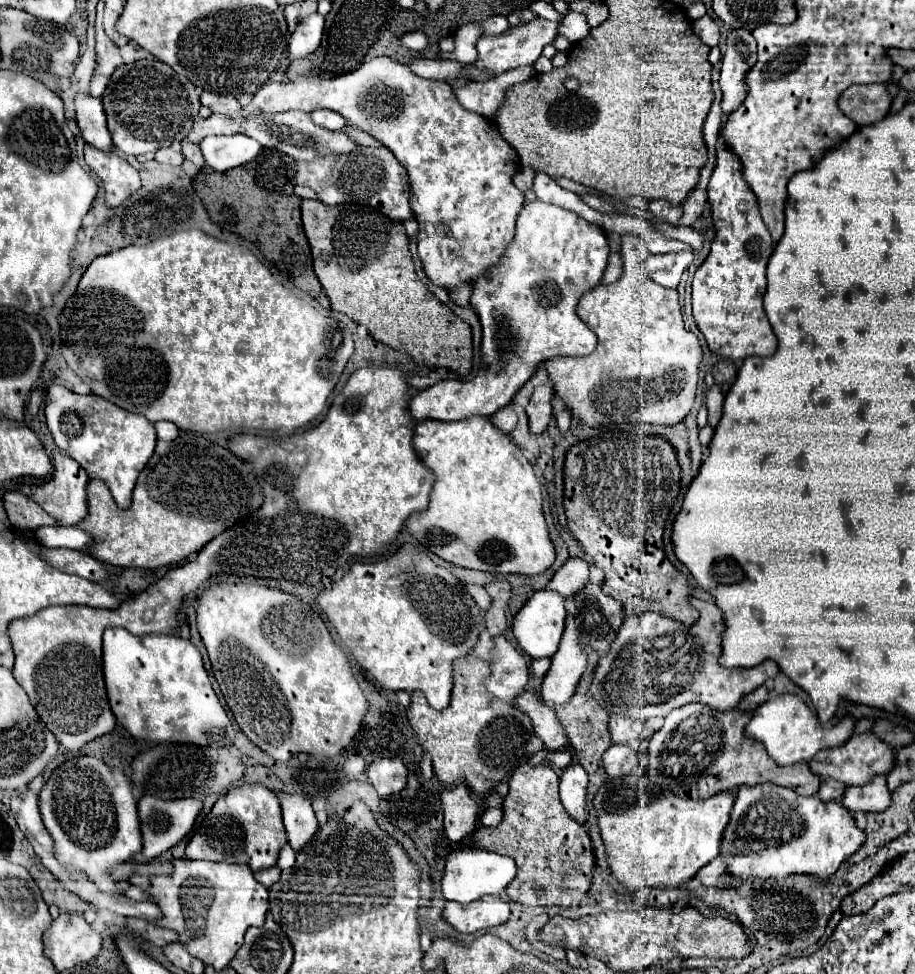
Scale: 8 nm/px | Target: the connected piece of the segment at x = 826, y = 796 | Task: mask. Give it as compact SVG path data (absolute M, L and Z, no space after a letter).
M824 782L818 790L818 798L822 802L832 802L832 800L840 802L844 796L844 790L846 790L846 786L842 786L840 782Z

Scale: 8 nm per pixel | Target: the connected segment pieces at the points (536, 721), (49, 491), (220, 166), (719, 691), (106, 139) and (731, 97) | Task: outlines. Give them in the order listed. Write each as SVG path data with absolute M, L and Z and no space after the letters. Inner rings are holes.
M526 690L516 706L530 716L532 726L534 726L534 734L544 742L546 750L562 750L568 744L566 732L562 728L562 724L558 722L558 716L554 712L554 708L546 706L536 694L532 694L530 690Z
M56 454L52 456L52 464L54 464L54 474L50 476L50 480L46 480L44 484L38 486L28 486L22 484L20 492L28 498L38 498L38 504L42 504L42 508L52 514L58 524L62 526L74 526L78 524L84 514L88 512L88 504L86 504L86 484L90 480L90 476L86 474L86 470L82 470L82 466L78 466L78 462L74 462L68 454Z
M234 134L204 138L200 142L200 150L204 154L206 166L216 172L226 172L254 160L262 152L262 146L246 134Z
M696 596L690 598L690 604L700 612L700 618L694 626L682 626L680 622L670 622L666 616L658 612L646 612L642 618L626 618L618 630L616 640L612 642L610 650L600 658L592 684L590 696L606 708L610 714L620 714L626 718L652 718L652 716L666 716L670 710L680 708L690 702L702 702L714 710L730 710L736 708L740 698L762 686L768 678L778 674L778 666L772 660L762 662L754 668L734 668L726 670L718 662L718 654L722 652L722 612L712 600L700 600Z
M78 94L76 96L76 122L80 128L80 136L84 138L86 144L104 152L114 150L110 132L106 128L106 114L104 114L100 98Z
M730 30L726 52L722 57L720 88L724 92L722 112L732 114L746 98L748 84L746 74L756 64L756 42L754 36L746 30Z

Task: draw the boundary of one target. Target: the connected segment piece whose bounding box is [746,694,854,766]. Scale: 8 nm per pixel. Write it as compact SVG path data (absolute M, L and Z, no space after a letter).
M782 694L782 696L774 696L772 700L764 702L758 710L754 710L752 720L746 726L746 738L764 744L766 752L778 766L790 766L796 762L810 762L810 758L814 758L816 752L824 748L842 746L850 738L852 726L854 726L852 718L842 720L838 728L820 726L815 712L806 706L802 698L794 694Z

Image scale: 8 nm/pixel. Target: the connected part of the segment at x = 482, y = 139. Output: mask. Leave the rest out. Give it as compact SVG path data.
M386 56L374 58L362 64L358 70L338 78L300 76L292 82L268 82L244 108L244 116L256 116L258 112L276 114L286 110L314 112L318 108L340 112L348 126L372 134L386 148L390 148L396 160L408 170L412 190L410 206L420 224L418 256L426 278L440 288L452 290L486 276L486 270L500 260L506 244L514 238L516 216L524 204L524 194L512 182L521 166L520 159L516 150L500 136L498 128L494 138L490 120L462 108L448 82L420 78L406 64L398 64Z

